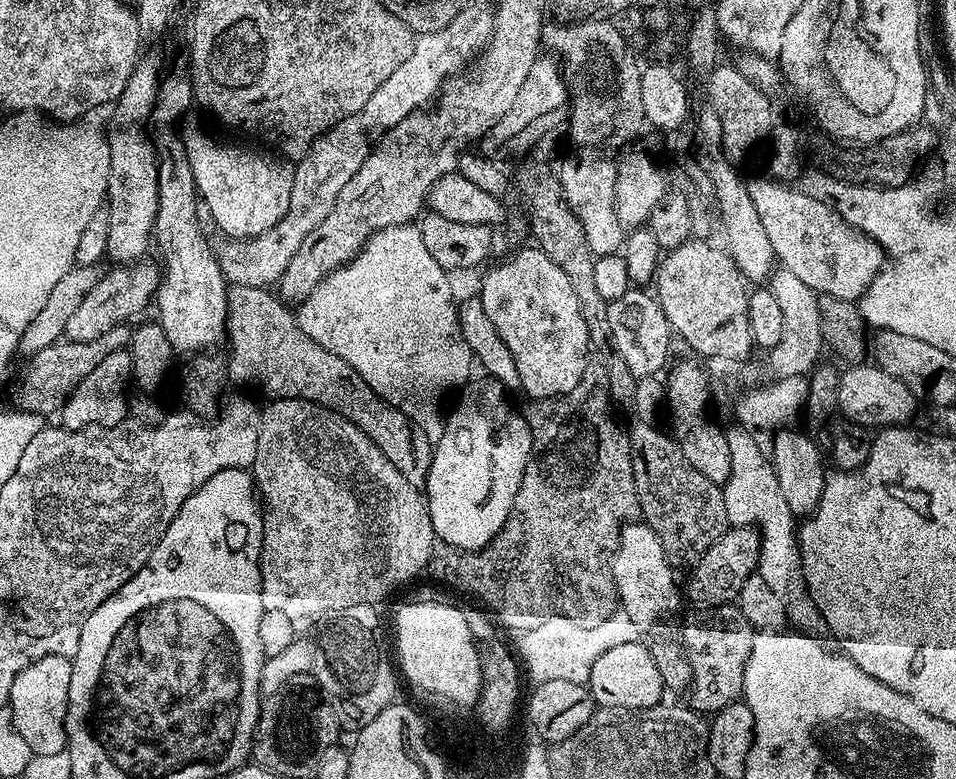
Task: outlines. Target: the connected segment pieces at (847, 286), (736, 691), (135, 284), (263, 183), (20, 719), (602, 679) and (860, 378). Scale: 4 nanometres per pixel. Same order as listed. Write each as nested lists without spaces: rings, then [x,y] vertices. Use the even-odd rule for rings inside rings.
[[[751,179],[747,186],[754,210],[758,210],[758,218],[762,218],[766,238],[770,238],[773,257],[784,263],[787,275],[793,280],[802,278],[802,282],[817,293],[859,301],[886,260],[886,252],[877,240],[851,228],[829,204],[802,194],[799,187],[787,188],[784,184]]]
[[[725,602],[723,604],[718,604],[715,606],[704,606],[696,613],[693,614],[692,620],[688,620],[684,624],[684,641],[682,641],[682,647],[684,650],[684,655],[688,658],[688,664],[692,668],[692,683],[691,687],[694,691],[691,693],[692,700],[690,700],[690,706],[694,711],[701,714],[715,714],[721,712],[727,704],[737,703],[741,699],[742,693],[744,691],[744,671],[746,670],[746,662],[750,658],[750,650],[752,649],[752,642],[754,639],[754,629],[752,624],[744,617],[742,610],[735,603]]]
[[[133,262],[123,266],[113,267],[113,272],[105,271],[100,281],[89,293],[85,294],[74,314],[70,315],[66,336],[69,341],[88,342],[98,338],[103,332],[112,327],[118,327],[131,321],[131,316],[136,316],[144,307],[153,303],[156,291],[160,285],[162,268],[159,263],[144,264]]]
[[[200,128],[183,129],[182,139],[199,199],[226,235],[233,236],[236,242],[244,242],[270,230],[288,215],[292,172],[284,169],[279,159],[271,160],[268,156],[223,144]]]
[[[47,656],[38,658],[14,678],[14,686],[8,695],[12,721],[34,756],[58,754],[67,749],[68,731],[64,725],[64,715],[68,713],[71,673],[69,657]]]
[[[631,638],[625,639],[622,646],[614,646],[594,662],[586,685],[593,700],[602,708],[625,708],[638,712],[641,708],[652,708],[665,699],[664,676],[658,674],[654,666],[651,647],[646,643],[635,644]]]
[[[856,362],[839,373],[837,382],[838,408],[847,419],[862,424],[869,430],[883,430],[893,426],[904,426],[916,412],[917,393],[898,378],[872,362]]]

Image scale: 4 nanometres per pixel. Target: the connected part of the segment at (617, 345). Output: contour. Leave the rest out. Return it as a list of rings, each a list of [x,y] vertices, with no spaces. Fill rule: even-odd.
[[[629,290],[620,298],[609,300],[608,310],[612,344],[618,356],[626,362],[627,369],[637,378],[663,373],[669,363],[668,346],[674,334],[655,295],[648,290]]]

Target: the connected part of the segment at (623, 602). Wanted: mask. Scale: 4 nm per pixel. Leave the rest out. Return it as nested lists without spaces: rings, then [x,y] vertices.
[[[630,522],[624,525],[612,558],[610,578],[616,586],[619,607],[636,627],[650,628],[656,620],[672,615],[679,608],[682,592],[678,590],[675,571],[665,556],[661,542],[647,524]]]

